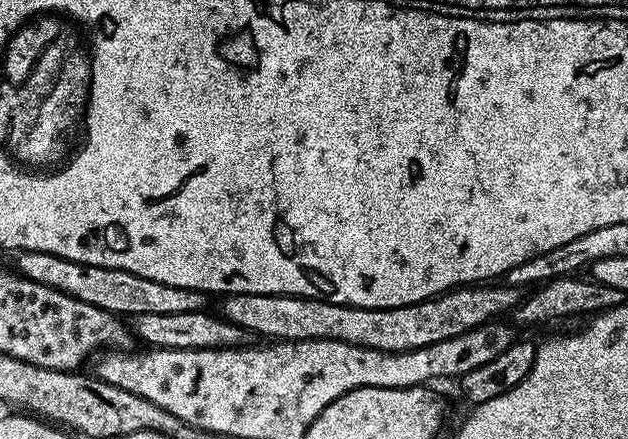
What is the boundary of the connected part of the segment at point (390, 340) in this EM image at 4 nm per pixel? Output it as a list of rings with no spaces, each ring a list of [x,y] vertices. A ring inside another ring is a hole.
[[[478,284],[473,288],[448,290],[424,302],[383,310],[341,306],[319,298],[291,294],[228,294],[221,299],[220,314],[226,321],[251,330],[262,340],[340,340],[385,354],[399,354],[405,350],[428,348],[428,344],[440,344],[440,340],[452,340],[452,336],[460,336],[460,332],[501,319],[515,310],[519,301],[519,287],[505,284]]]

